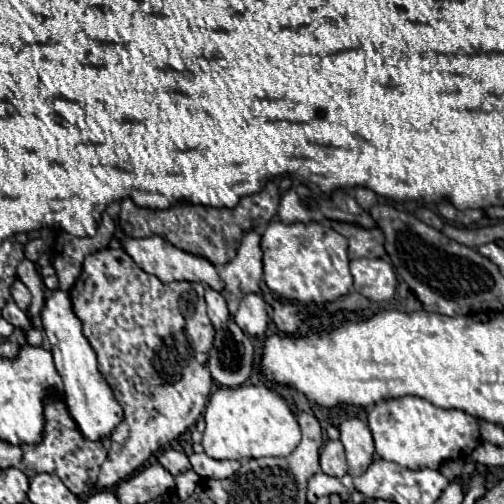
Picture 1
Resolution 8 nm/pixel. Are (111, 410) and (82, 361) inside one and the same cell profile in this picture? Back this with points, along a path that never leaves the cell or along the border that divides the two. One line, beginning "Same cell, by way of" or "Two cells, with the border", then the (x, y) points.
Same cell, by way of (99, 404)

